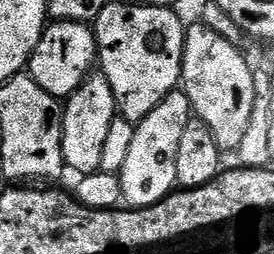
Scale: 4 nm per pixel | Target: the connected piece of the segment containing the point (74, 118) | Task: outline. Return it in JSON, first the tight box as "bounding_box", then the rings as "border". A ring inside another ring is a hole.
{"bounding_box":[62,72,118,175],"border":[[[96,72],[89,77],[67,99],[64,106],[64,135],[62,150],[64,165],[69,171],[77,170],[77,175],[97,173],[102,164],[102,148],[106,148],[106,136],[110,136],[110,124],[118,116],[114,92],[103,73]]]}

